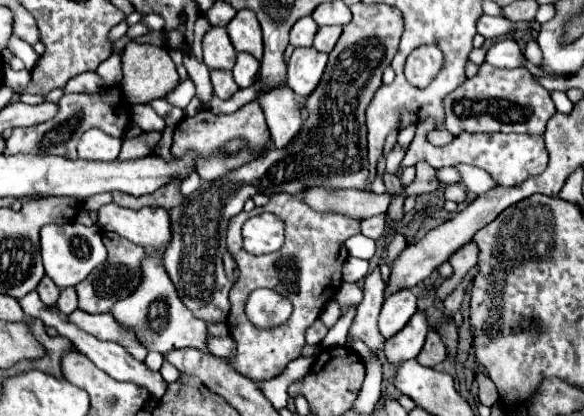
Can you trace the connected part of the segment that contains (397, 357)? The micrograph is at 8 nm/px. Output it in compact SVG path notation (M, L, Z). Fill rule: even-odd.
M416 313L416 317L412 317L412 321L408 321L408 325L396 333L396 337L390 337L386 341L384 347L384 355L388 359L388 363L392 365L400 365L402 361L408 359L416 359L416 355L420 353L424 339L426 339L426 331L428 331L428 323L424 313Z

